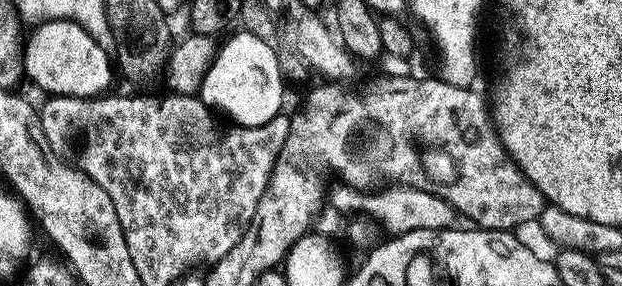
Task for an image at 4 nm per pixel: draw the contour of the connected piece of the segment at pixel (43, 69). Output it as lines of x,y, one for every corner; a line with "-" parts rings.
73,21
40,22
31,37
26,38
21,53
22,72
29,77
41,90
50,96
64,97
96,97
108,92
113,79
113,64
110,52
101,47
102,42
91,36
81,25

